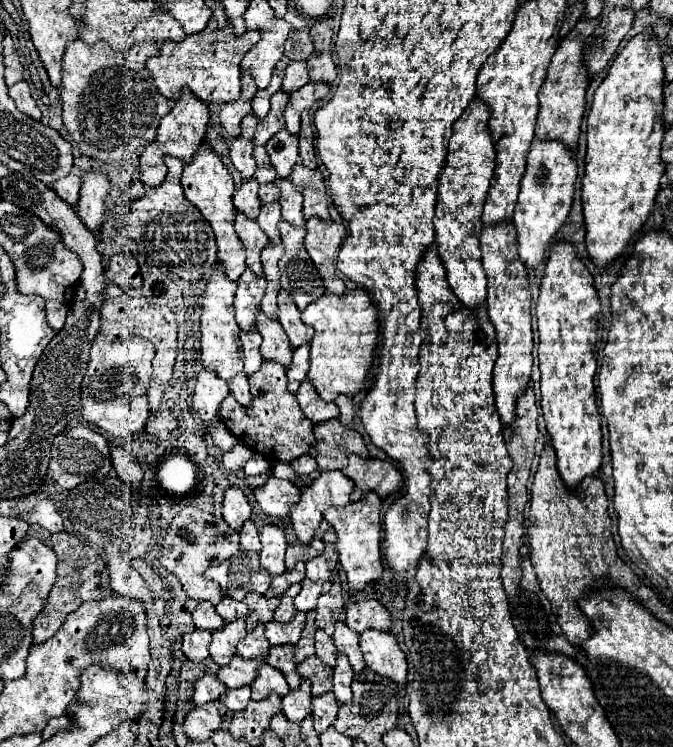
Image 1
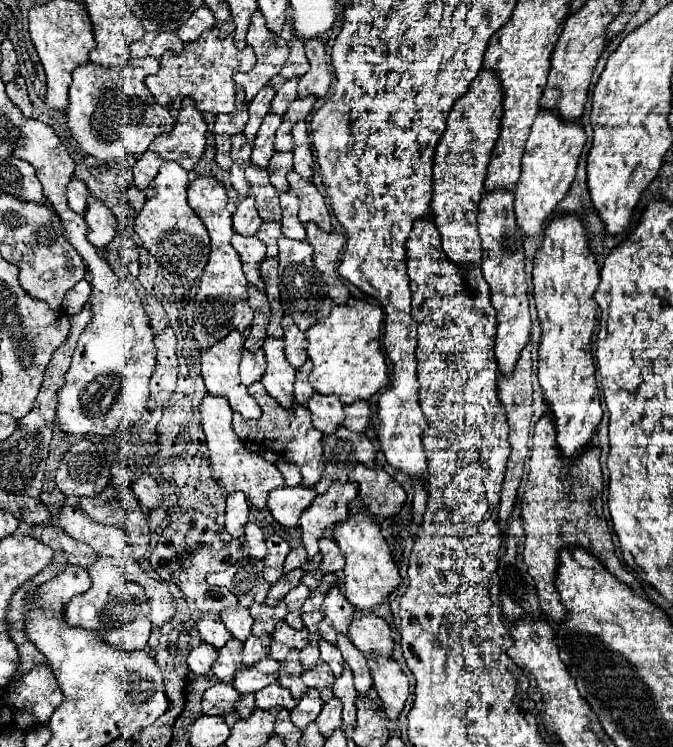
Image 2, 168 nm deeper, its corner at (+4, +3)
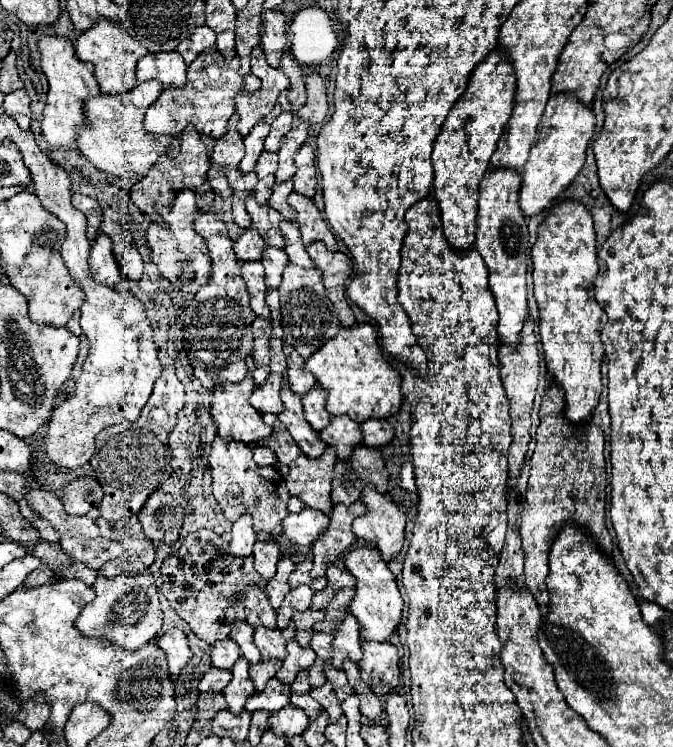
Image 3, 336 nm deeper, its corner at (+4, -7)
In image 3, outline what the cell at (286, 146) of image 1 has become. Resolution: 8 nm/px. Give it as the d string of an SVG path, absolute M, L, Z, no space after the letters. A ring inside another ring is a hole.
M292 180L276 182L274 188L272 188L272 196L270 196L270 200L268 200L268 204L270 204L274 210L278 210L286 220L294 220L294 212L292 212L292 208L290 208L288 202L286 202L286 198L288 198L290 192L292 192Z

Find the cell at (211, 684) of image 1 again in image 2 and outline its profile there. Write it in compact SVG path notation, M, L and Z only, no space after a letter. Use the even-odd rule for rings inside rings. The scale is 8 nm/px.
M216 682L204 692L202 698L202 712L204 714L216 714L216 716L226 716L230 712L236 712L236 702L240 700L240 694L234 690L232 684Z

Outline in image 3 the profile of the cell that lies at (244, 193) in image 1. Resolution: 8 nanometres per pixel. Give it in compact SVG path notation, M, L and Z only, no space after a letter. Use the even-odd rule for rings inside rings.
M244 228L244 232L240 234L240 238L234 244L234 252L236 252L236 258L240 262L260 260L262 248L264 248L264 240L256 232L256 228Z

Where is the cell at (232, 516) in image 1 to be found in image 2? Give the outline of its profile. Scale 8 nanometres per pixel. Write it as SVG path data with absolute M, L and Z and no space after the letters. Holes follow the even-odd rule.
M232 494L228 496L228 506L226 506L226 530L234 536L234 538L242 538L244 536L244 526L248 522L248 500L244 498L244 494Z

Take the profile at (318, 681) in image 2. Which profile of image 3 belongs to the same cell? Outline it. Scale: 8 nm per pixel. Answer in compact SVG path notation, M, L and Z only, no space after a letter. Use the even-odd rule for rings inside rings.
M326 682L326 684L318 686L318 688L312 688L310 690L310 696L322 704L322 708L330 716L330 722L336 722L342 716L342 708L340 708L340 702L338 702L336 694L332 692L332 684Z

